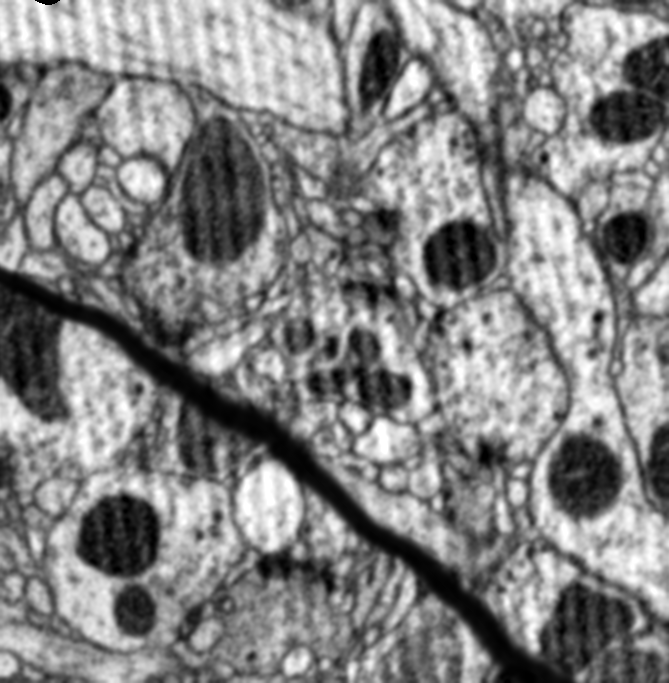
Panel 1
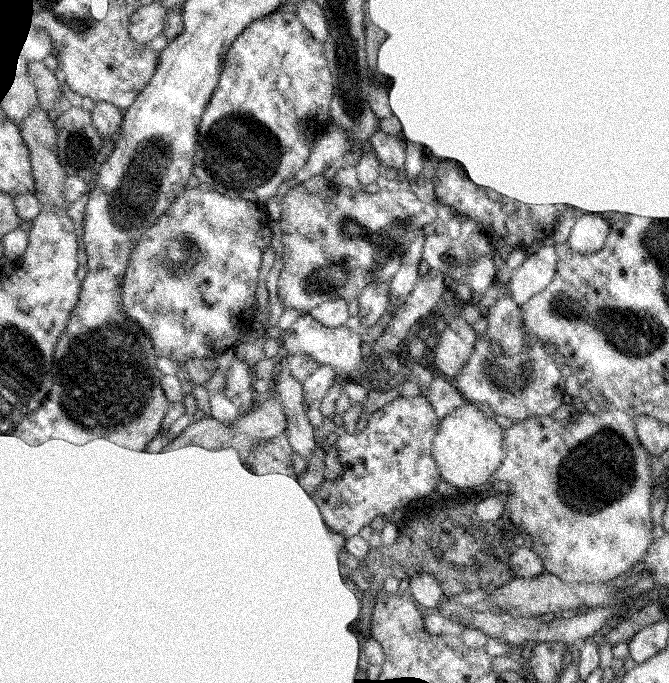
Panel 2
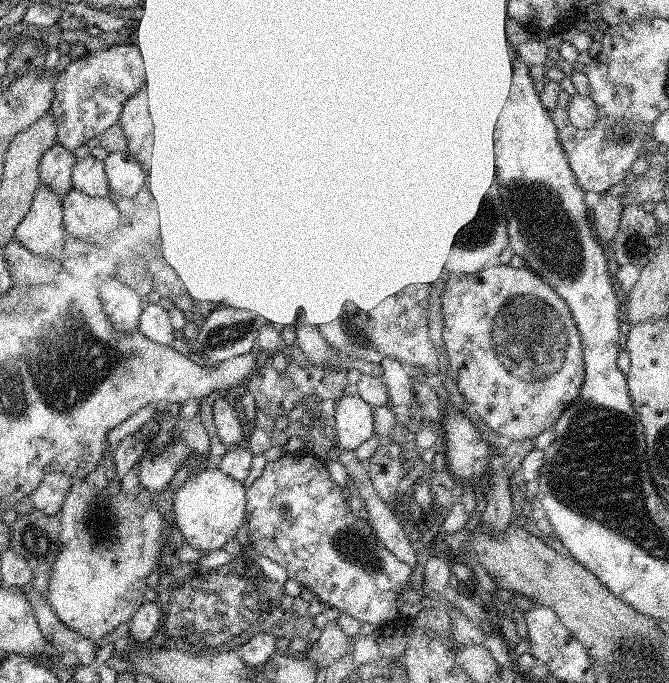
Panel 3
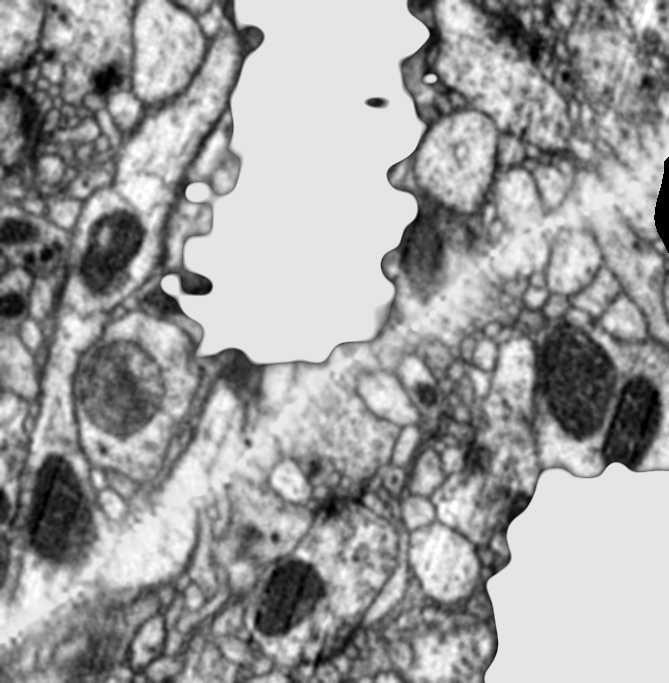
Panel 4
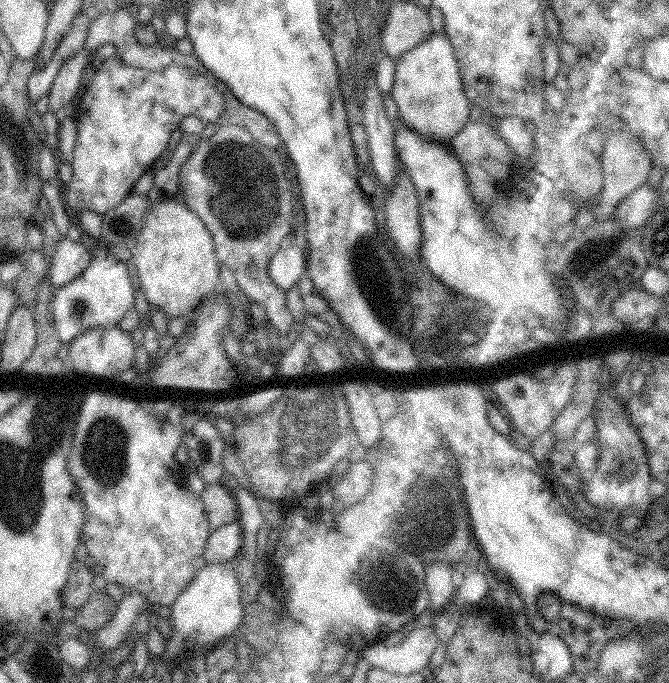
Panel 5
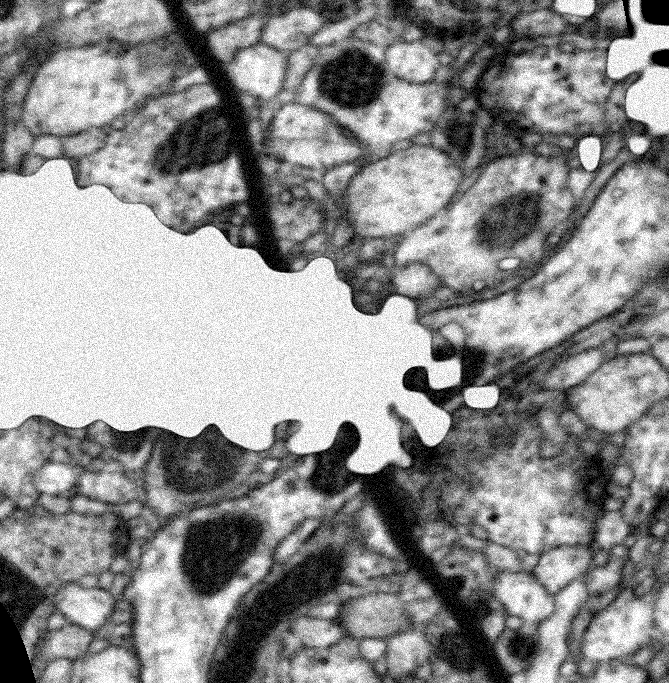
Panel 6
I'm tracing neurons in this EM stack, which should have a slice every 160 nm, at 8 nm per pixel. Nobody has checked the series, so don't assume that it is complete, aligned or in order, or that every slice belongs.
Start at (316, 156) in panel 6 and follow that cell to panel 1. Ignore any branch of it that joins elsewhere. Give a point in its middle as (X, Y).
(82, 241)

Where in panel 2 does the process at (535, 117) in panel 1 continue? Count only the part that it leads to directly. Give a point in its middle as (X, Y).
(147, 23)

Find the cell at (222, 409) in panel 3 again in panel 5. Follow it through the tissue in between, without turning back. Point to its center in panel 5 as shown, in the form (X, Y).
(222, 508)

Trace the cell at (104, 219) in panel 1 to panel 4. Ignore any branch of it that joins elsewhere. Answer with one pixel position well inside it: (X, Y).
(551, 186)

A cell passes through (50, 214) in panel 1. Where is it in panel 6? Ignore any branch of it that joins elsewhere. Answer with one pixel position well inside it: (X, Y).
(256, 70)

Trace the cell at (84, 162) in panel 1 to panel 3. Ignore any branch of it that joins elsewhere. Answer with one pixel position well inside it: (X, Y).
(56, 168)

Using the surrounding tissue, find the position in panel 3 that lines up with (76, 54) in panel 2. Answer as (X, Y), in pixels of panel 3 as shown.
(642, 137)

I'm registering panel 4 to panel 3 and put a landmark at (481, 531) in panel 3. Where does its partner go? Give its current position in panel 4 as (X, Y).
(161, 586)

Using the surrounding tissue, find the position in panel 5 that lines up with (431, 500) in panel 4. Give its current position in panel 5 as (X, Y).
(222, 524)

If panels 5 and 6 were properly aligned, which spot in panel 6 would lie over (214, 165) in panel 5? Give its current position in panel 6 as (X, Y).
(526, 195)

